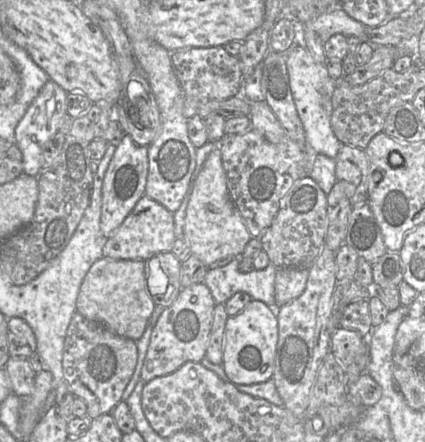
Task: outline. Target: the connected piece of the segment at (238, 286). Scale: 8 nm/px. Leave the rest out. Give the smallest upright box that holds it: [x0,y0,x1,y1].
[203,258,278,309]

